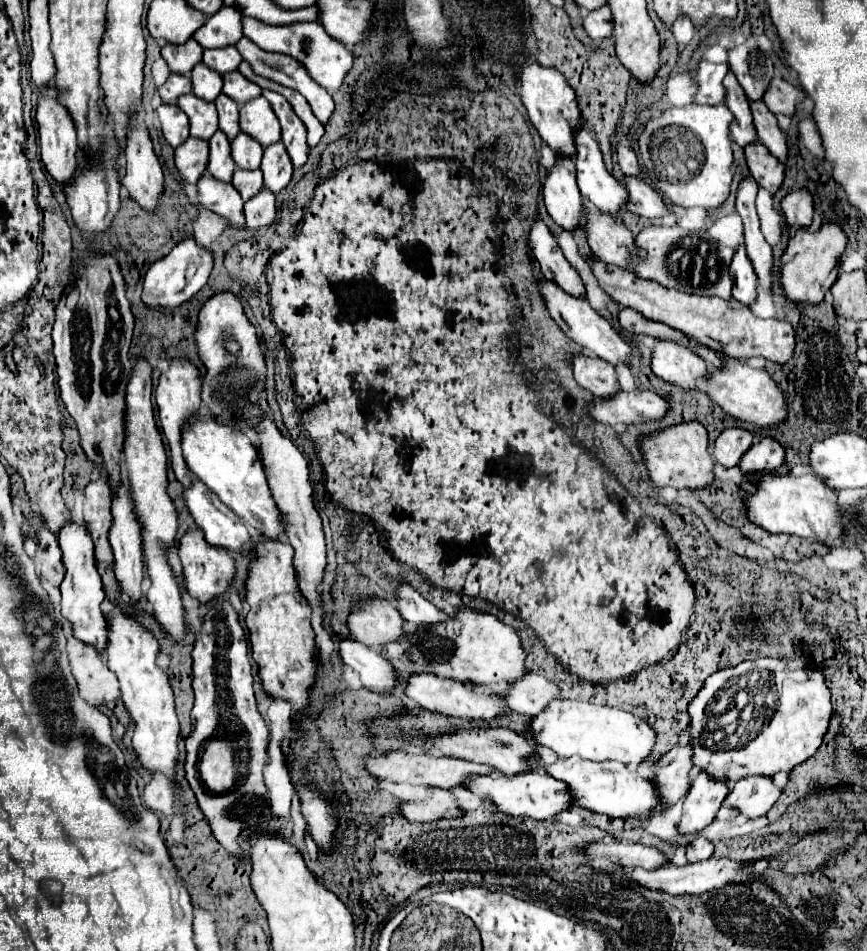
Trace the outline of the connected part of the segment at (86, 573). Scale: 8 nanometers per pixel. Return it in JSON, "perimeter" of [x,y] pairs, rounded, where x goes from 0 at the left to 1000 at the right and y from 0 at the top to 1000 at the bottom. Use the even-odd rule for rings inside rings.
{"perimeter":[[[84,547],[75,549],[75,553],[68,557],[68,576],[73,580],[73,595],[75,595],[75,610],[70,614],[70,646],[84,656],[87,669],[98,675],[110,679],[112,683],[121,683],[123,677],[123,654],[121,648],[116,646],[116,633],[121,631],[116,606],[110,597],[110,580],[107,580],[107,568],[103,566],[103,559],[98,551],[89,551]]]}

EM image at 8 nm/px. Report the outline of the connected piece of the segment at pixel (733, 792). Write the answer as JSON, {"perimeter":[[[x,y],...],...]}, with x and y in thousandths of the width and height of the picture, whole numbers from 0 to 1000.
{"perimeter":[[[871,816],[871,818],[855,818],[841,831],[836,845],[852,852],[852,856],[862,858],[864,862],[880,858],[899,839],[901,829],[892,826],[889,818]]]}

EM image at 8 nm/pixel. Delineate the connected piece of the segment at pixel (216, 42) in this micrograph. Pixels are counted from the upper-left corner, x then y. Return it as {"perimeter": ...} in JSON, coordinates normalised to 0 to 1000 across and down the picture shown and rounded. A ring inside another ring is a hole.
{"perimeter":[[[257,6],[230,29],[230,34],[225,34],[223,40],[227,40],[234,50],[260,50],[273,46],[273,42],[280,40],[278,19],[280,17],[273,8]]]}

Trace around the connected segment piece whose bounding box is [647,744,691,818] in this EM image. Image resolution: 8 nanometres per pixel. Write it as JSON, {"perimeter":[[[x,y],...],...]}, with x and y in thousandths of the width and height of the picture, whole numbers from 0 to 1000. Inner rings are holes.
{"perimeter":[[[795,782],[790,784],[779,784],[769,793],[765,793],[758,799],[758,816],[751,818],[751,822],[758,829],[760,835],[760,845],[753,850],[753,854],[746,856],[746,860],[760,858],[767,852],[776,850],[785,839],[790,839],[795,831],[795,818],[792,812],[797,810],[797,799],[795,799]]]}

